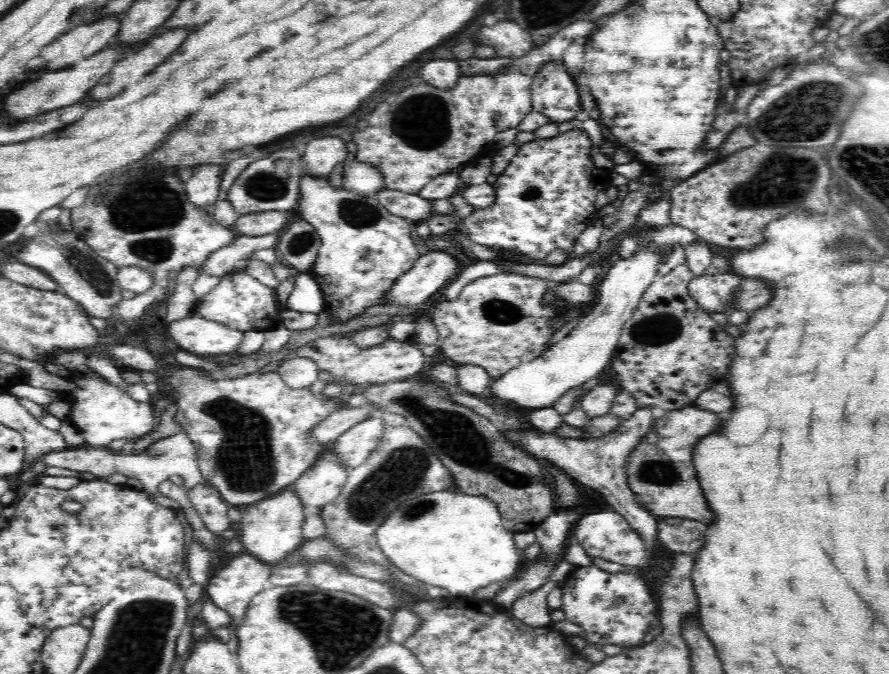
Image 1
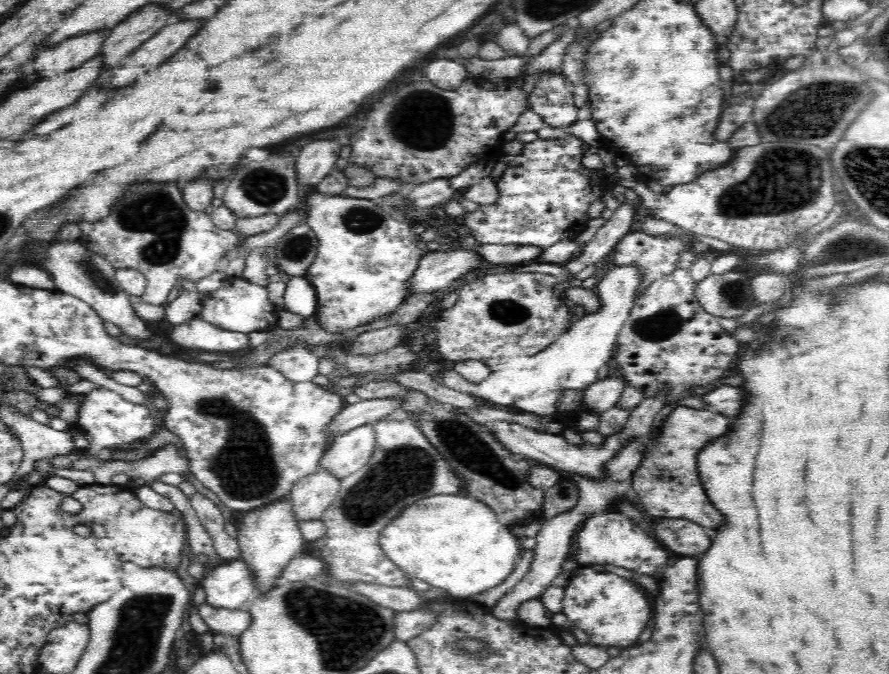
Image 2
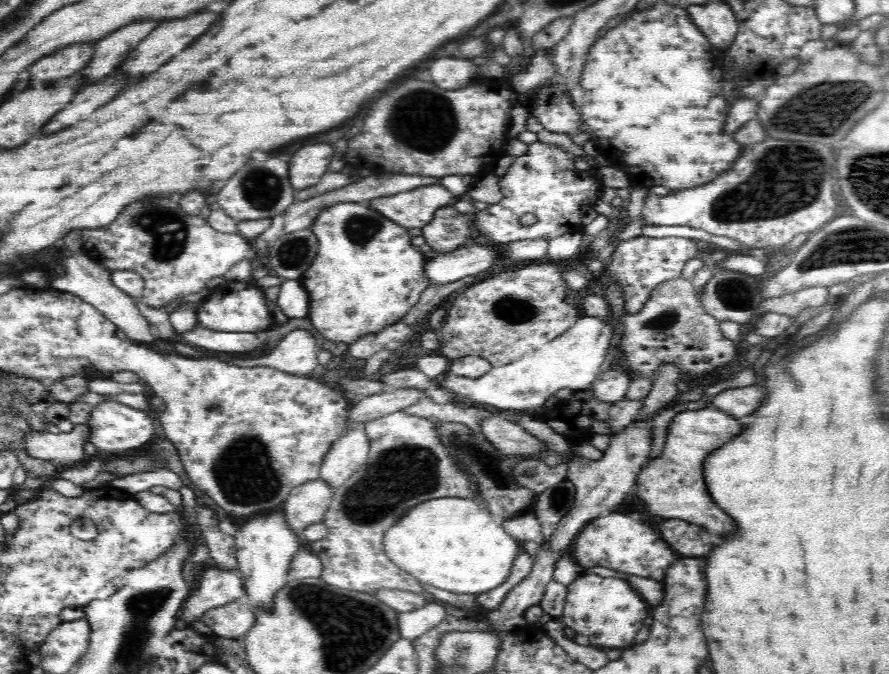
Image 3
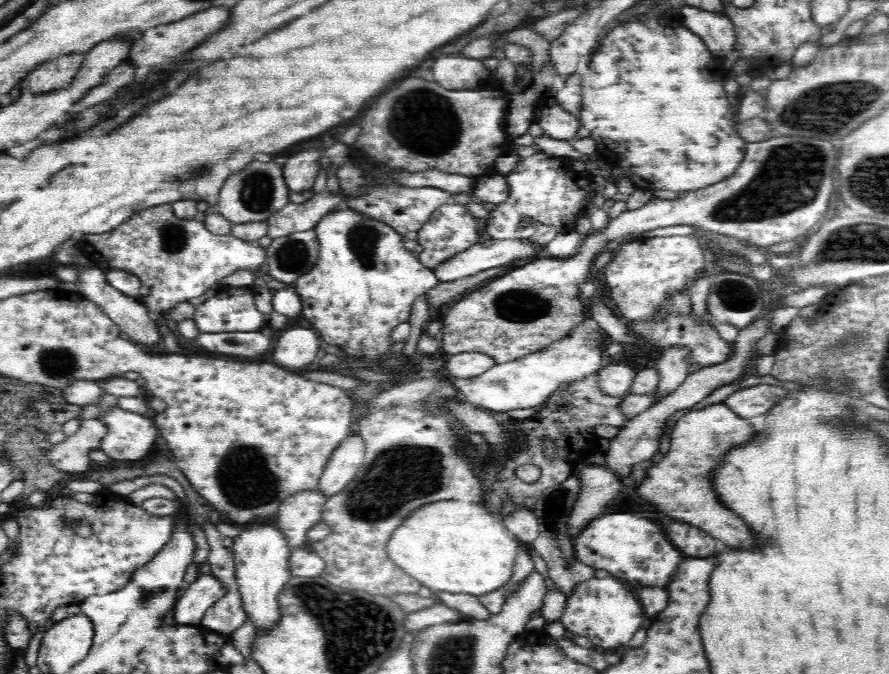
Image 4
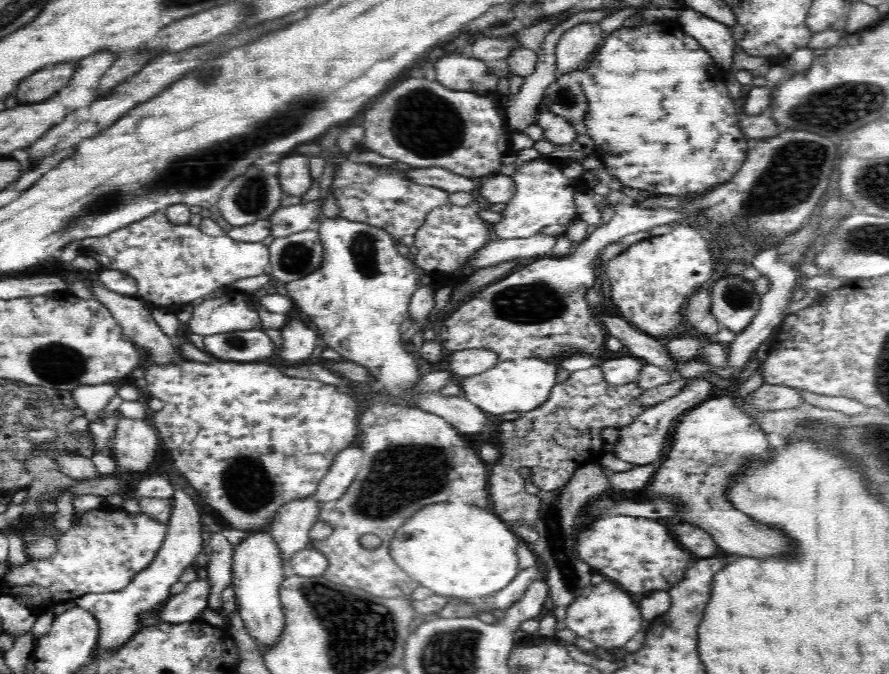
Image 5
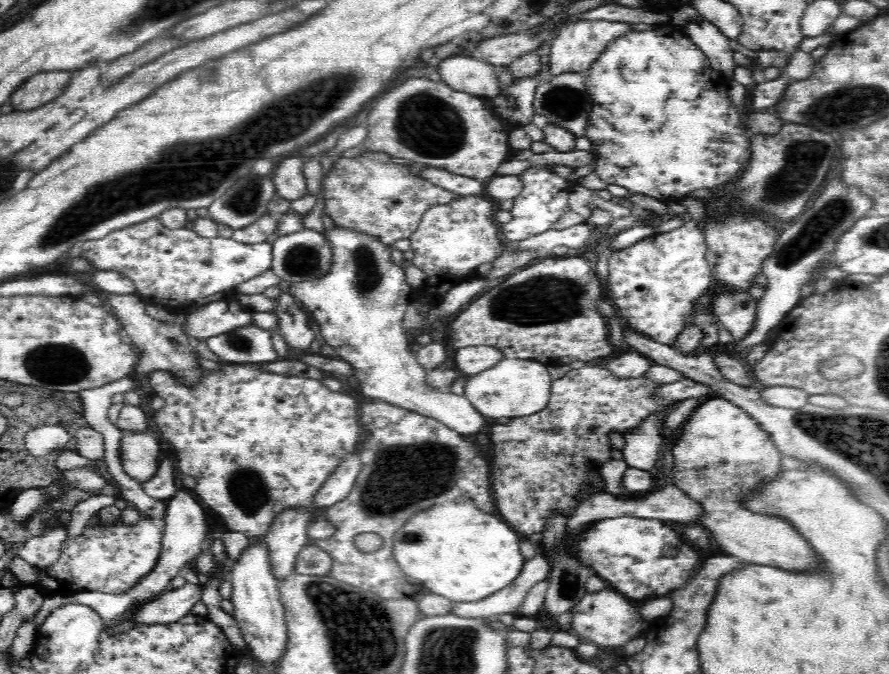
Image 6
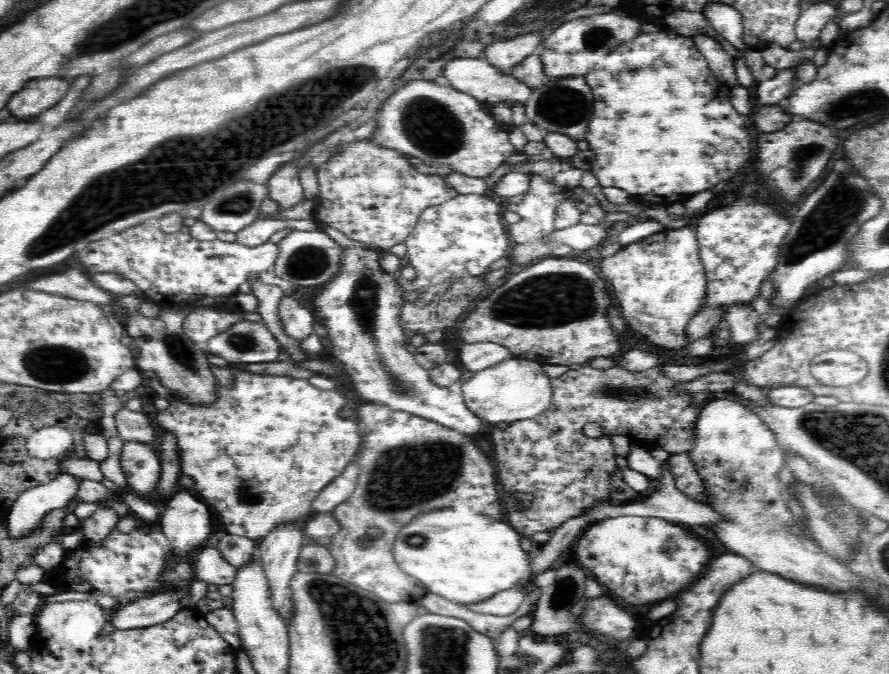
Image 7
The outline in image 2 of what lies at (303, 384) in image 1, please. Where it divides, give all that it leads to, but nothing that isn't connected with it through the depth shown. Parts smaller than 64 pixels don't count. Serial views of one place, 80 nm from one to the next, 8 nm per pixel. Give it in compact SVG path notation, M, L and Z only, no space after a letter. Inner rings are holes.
M292 342L286 350L274 354L266 365L274 367L290 382L310 382L318 374L319 358L309 348L308 344Z

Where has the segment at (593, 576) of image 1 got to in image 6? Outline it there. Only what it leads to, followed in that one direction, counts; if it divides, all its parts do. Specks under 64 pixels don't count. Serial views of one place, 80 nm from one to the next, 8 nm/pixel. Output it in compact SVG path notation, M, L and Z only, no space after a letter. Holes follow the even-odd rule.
M608 586L600 592L587 592L570 611L572 612L570 629L579 634L580 639L591 640L592 643L603 647L626 644L638 634L638 630L642 630L642 620L644 620L626 596L608 590Z

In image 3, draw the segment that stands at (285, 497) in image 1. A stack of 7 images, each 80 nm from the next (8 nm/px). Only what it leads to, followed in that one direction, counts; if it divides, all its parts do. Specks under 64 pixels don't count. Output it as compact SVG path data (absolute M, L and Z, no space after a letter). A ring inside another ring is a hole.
M280 508L260 515L251 516L233 536L238 559L238 570L244 581L244 589L253 602L255 610L269 611L275 594L288 582L290 563L300 550L302 541L298 539Z

